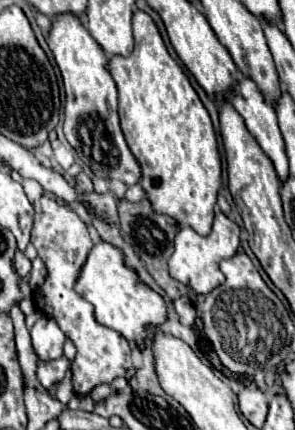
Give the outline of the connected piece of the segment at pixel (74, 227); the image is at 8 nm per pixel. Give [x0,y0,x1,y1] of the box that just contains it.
[32,195,132,395]

